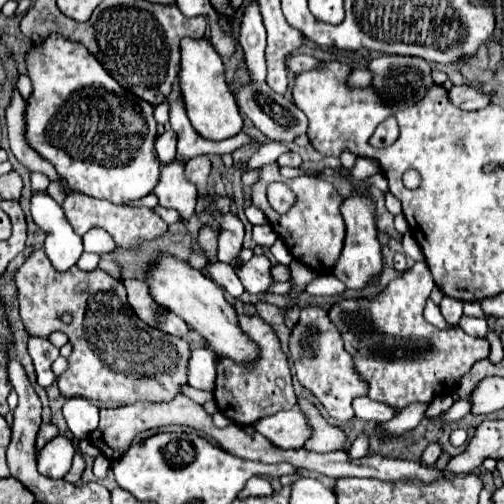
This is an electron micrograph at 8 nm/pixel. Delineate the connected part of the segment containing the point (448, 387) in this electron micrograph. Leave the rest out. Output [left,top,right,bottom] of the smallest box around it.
[329,262,491,412]

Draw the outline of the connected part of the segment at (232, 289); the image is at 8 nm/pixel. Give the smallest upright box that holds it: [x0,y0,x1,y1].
[203,260,245,298]

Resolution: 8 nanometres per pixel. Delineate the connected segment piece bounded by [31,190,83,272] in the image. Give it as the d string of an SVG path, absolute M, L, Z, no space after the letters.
M47 190L31 192L31 216L47 234L45 254L49 256L55 270L65 272L75 266L83 254L83 240L73 232L63 208L49 196Z

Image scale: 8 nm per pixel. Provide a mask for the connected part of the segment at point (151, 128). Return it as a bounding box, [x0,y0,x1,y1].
[25,34,161,204]

